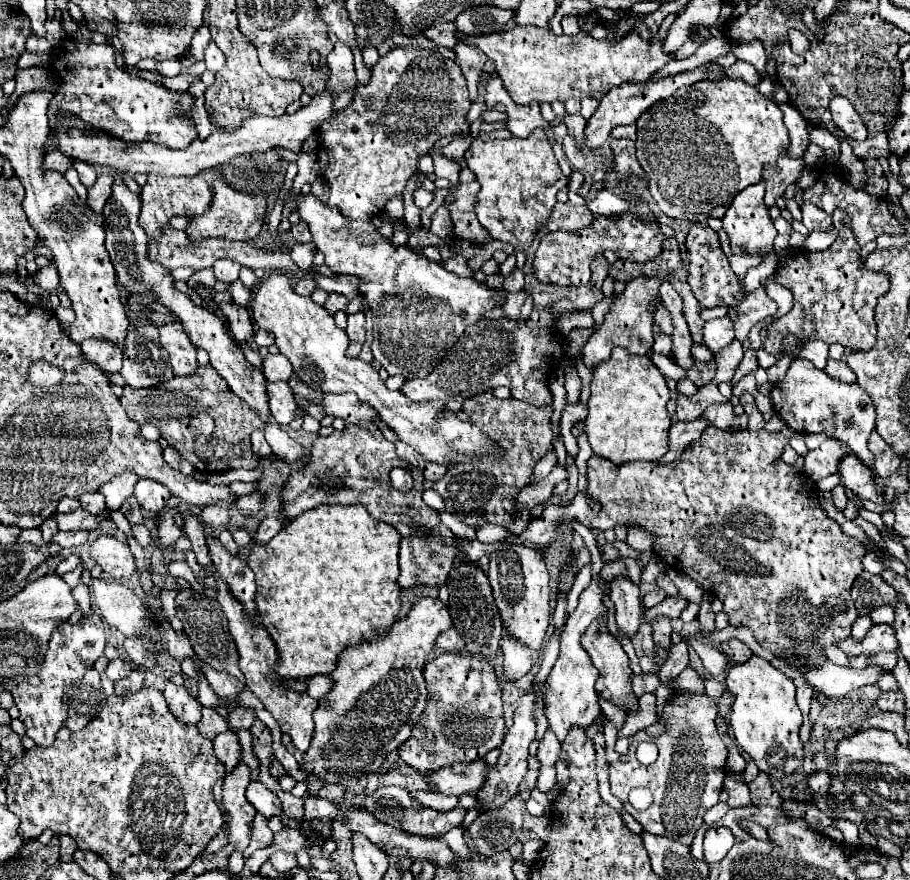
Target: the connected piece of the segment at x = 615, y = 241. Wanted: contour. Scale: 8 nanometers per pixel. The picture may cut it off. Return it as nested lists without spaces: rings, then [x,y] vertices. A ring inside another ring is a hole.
[[[628,194],[622,198],[626,206],[630,208],[624,214],[614,216],[598,216],[588,228],[582,228],[578,232],[548,232],[544,234],[536,258],[532,262],[534,276],[544,284],[556,284],[556,286],[582,286],[590,280],[590,262],[604,254],[606,250],[614,252],[620,260],[644,263],[652,261],[662,252],[664,234],[660,230],[660,222],[652,214],[646,200],[636,198],[634,194]]]

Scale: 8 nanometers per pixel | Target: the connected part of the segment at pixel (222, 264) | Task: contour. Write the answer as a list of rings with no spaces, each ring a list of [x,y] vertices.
[[[224,258],[224,260],[216,260],[214,262],[214,274],[218,282],[236,282],[238,280],[238,270],[240,268],[232,268],[232,260]]]

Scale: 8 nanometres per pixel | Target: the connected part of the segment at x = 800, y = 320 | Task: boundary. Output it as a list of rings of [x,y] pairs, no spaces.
[[[842,210],[832,213],[832,222],[838,230],[838,238],[824,252],[796,250],[792,260],[778,270],[778,282],[792,288],[794,308],[768,328],[766,351],[778,356],[786,334],[794,334],[804,340],[822,340],[826,344],[842,344],[852,350],[870,350],[876,342],[874,308],[878,298],[888,290],[886,274],[866,272],[860,262],[860,246],[852,234],[850,218]]]

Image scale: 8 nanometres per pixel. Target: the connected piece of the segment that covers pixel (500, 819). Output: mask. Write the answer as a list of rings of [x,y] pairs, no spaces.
[[[516,794],[512,796],[502,808],[496,808],[496,810],[486,810],[482,812],[468,828],[466,828],[466,834],[470,838],[470,842],[474,844],[474,848],[480,852],[480,854],[496,854],[496,852],[502,852],[502,850],[508,850],[516,840],[518,840],[518,832],[526,830],[536,833],[544,842],[547,842],[548,836],[551,830],[551,816],[544,815],[542,817],[535,817],[528,814],[526,806],[524,806],[524,800]]]

